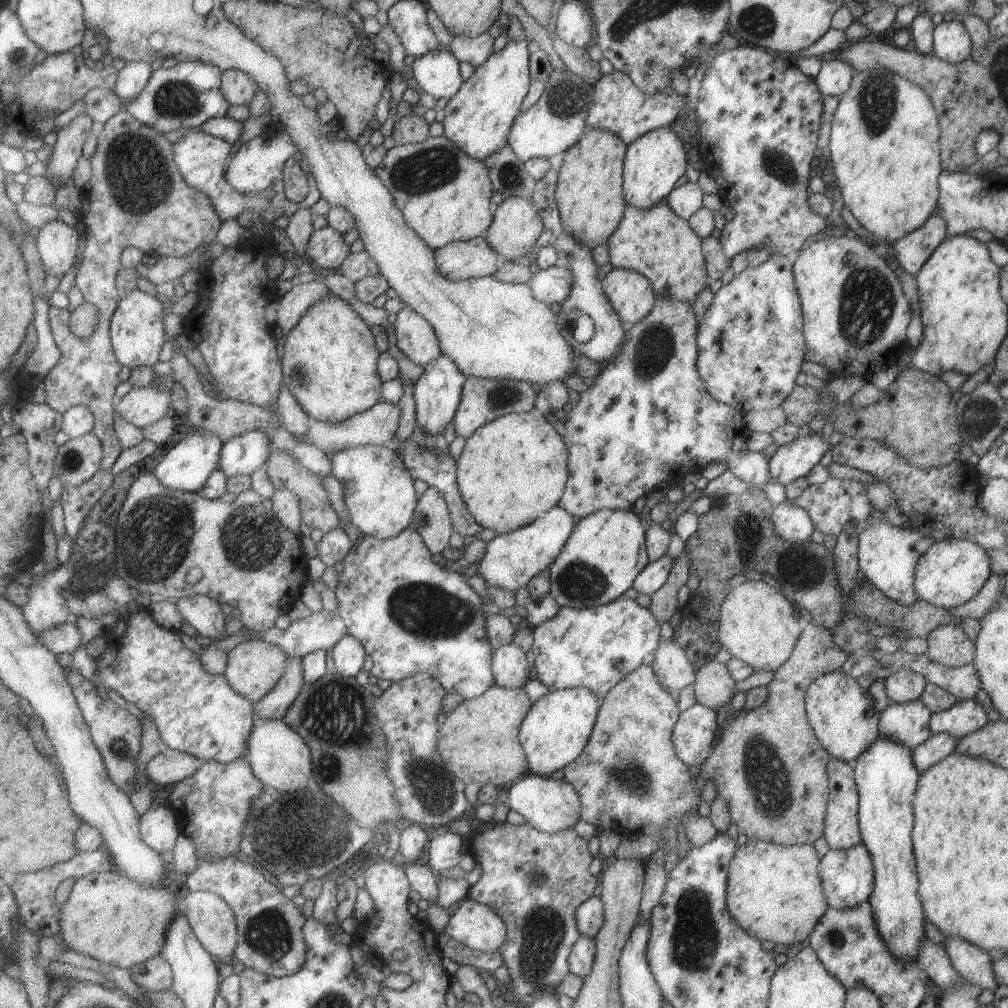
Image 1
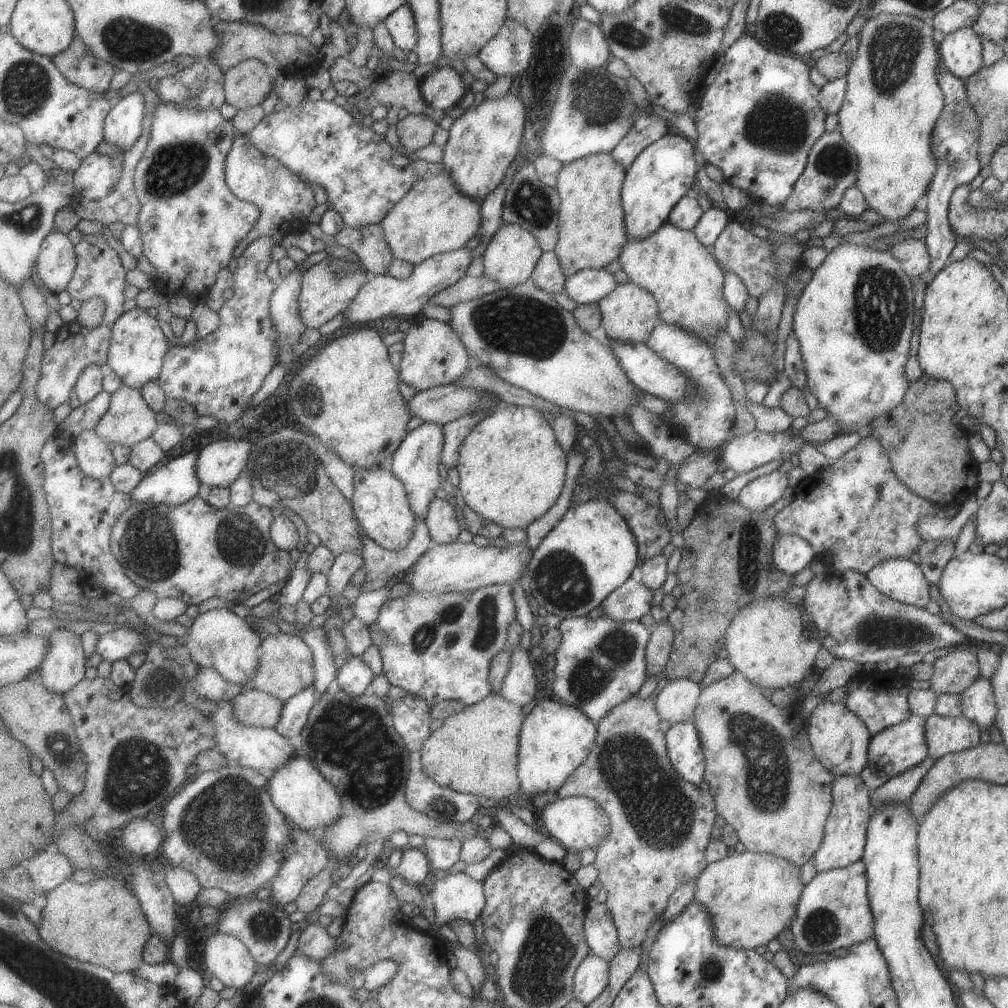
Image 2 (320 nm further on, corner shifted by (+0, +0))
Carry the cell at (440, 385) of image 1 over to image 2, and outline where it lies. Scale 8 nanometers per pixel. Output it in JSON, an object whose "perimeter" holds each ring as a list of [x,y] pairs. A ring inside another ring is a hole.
{"perimeter":[[[422,422],[417,429],[409,432],[404,444],[397,448],[397,452],[393,456],[392,472],[403,480],[417,520],[425,521],[429,504],[435,499],[435,490],[440,488],[441,478],[439,478],[438,470],[443,446],[444,429],[441,428],[441,425],[433,422]]]}

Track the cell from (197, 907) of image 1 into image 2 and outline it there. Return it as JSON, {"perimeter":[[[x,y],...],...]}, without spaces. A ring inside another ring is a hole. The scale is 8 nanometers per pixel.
{"perimeter":[[[218,929],[205,940],[203,949],[208,972],[219,978],[226,987],[237,988],[239,993],[260,971],[248,946],[233,934]]]}

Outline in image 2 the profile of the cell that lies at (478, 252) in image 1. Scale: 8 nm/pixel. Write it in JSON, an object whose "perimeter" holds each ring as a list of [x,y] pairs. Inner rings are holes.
{"perimeter":[[[462,247],[452,252],[431,256],[424,263],[417,264],[415,272],[407,279],[383,274],[373,276],[370,282],[361,288],[361,293],[345,310],[343,316],[347,318],[347,323],[354,327],[371,324],[379,319],[383,320],[391,314],[399,315],[399,317],[416,316],[436,294],[450,288],[457,280],[466,275],[469,264],[471,264],[471,249]]]}

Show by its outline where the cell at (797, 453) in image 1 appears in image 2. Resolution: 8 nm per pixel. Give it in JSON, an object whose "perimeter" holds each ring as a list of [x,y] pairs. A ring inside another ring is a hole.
{"perimeter":[[[776,469],[747,482],[737,494],[736,500],[743,508],[759,512],[763,508],[772,506],[778,498],[781,498],[787,487],[786,472],[780,472]]]}

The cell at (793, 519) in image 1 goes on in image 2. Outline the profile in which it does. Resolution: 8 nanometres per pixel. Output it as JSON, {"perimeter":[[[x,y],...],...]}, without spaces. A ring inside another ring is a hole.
{"perimeter":[[[776,534],[772,547],[772,562],[784,574],[795,575],[815,559],[811,544],[793,534]]]}

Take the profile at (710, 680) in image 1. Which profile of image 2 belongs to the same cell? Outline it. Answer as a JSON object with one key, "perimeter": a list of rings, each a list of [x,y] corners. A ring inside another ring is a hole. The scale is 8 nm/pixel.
{"perimeter":[[[814,669],[811,673],[808,673],[801,682],[797,682],[793,686],[795,690],[795,696],[793,696],[793,702],[787,704],[785,708],[776,708],[771,704],[768,698],[764,698],[761,694],[761,688],[745,679],[738,671],[734,671],[726,678],[721,678],[717,682],[711,682],[711,684],[703,685],[699,694],[697,704],[695,704],[693,726],[697,730],[699,741],[703,750],[705,760],[705,770],[703,774],[703,781],[707,783],[709,787],[708,792],[714,801],[714,813],[721,816],[729,827],[733,828],[735,834],[737,834],[738,842],[743,844],[745,851],[755,853],[768,853],[778,858],[783,858],[795,864],[797,868],[801,869],[803,864],[812,859],[813,854],[817,852],[817,848],[821,845],[822,837],[824,834],[824,825],[829,816],[829,812],[832,806],[832,783],[834,777],[821,767],[821,762],[813,755],[813,750],[810,748],[809,740],[807,739],[807,723],[800,717],[799,704],[802,699],[811,694],[815,682],[819,678],[819,671]]]}

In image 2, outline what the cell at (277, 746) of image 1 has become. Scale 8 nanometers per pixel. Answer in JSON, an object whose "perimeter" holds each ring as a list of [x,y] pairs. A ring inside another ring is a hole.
{"perimeter":[[[295,754],[283,768],[279,768],[269,779],[269,792],[273,803],[284,813],[284,816],[296,827],[302,830],[323,831],[333,822],[341,819],[343,804],[341,794],[323,776],[320,769],[307,757]]]}

